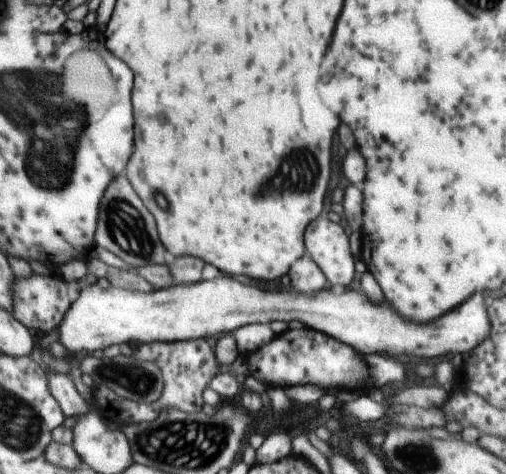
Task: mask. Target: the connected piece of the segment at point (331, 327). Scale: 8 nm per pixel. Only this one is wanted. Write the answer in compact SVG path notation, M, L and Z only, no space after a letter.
M216 277L212 281L200 281L200 283L172 284L167 288L160 288L150 292L137 292L115 288L108 285L102 289L98 284L82 285L78 298L69 305L69 310L61 318L58 325L58 341L56 346L61 350L61 355L72 356L78 353L91 354L96 349L106 349L109 345L140 345L145 343L176 343L196 339L196 337L210 337L224 331L238 329L240 325L248 323L270 323L270 321L300 321L316 331L322 331L324 335L330 335L356 351L362 353L390 353L390 355L414 355L432 359L434 355L446 355L446 353L468 353L478 343L482 343L490 333L490 319L486 315L486 303L482 293L474 295L474 299L466 299L458 311L450 311L450 315L442 315L442 319L436 319L428 325L414 325L404 319L400 319L386 303L382 305L370 305L366 297L362 297L360 290L338 292L332 287L324 287L314 293L300 293L292 289L280 288L278 291L260 291L249 283L248 287L240 287L238 281L232 277Z

